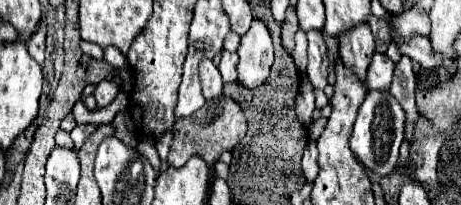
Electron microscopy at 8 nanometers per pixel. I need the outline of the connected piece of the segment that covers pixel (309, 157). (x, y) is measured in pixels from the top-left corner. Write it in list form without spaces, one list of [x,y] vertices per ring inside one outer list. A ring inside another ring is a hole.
[[[311,141],[307,147],[305,147],[305,153],[303,153],[303,161],[301,161],[301,167],[303,167],[303,173],[307,177],[307,181],[313,181],[317,175],[319,175],[319,169],[317,169],[317,155],[319,151],[315,149],[315,141]]]

